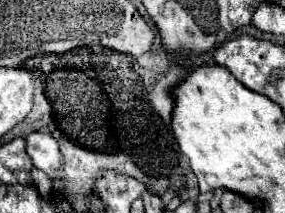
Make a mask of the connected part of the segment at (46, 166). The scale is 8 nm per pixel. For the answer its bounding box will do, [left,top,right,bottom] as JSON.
[24,132,62,182]

